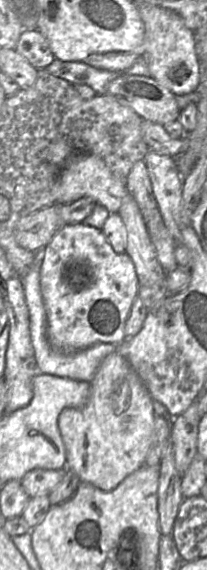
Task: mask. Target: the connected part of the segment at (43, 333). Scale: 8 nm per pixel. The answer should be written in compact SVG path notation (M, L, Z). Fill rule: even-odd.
M42 250L37 251L33 267L26 274L26 276L23 277L25 299L30 316L31 340L35 352L38 372L42 374L90 382L95 376L103 360L109 354L116 352L119 345L111 343L96 343L88 348L74 353L63 353L51 346L47 337L47 314L40 286L40 269L42 258Z

